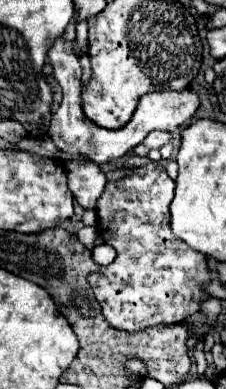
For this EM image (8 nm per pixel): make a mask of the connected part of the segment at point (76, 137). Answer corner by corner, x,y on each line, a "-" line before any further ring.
58,35
56,43
48,51
48,59
54,65
54,77
60,83
62,93
64,93
62,103
58,111
52,115
52,123
50,123
50,139
54,141
56,149
64,155
60,157
64,163
74,161
74,159
86,159
96,165
104,165
114,159
120,159
128,151
132,151
136,145
140,145
150,131
154,129
174,131
176,127
182,127
188,119
192,119
192,115
198,109
198,93
190,89
180,91
180,93
178,91
152,91
140,99
128,125
116,131
102,129
96,123
92,123
82,111
82,83
80,83
82,67
78,61
74,41
64,41
64,35

